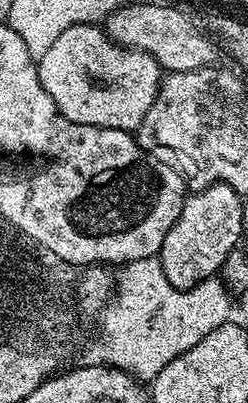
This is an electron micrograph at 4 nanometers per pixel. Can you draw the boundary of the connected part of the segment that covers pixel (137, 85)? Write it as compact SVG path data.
M76 25L61 32L37 67L40 84L68 120L129 132L145 121L164 77L152 56L113 45L97 25Z

